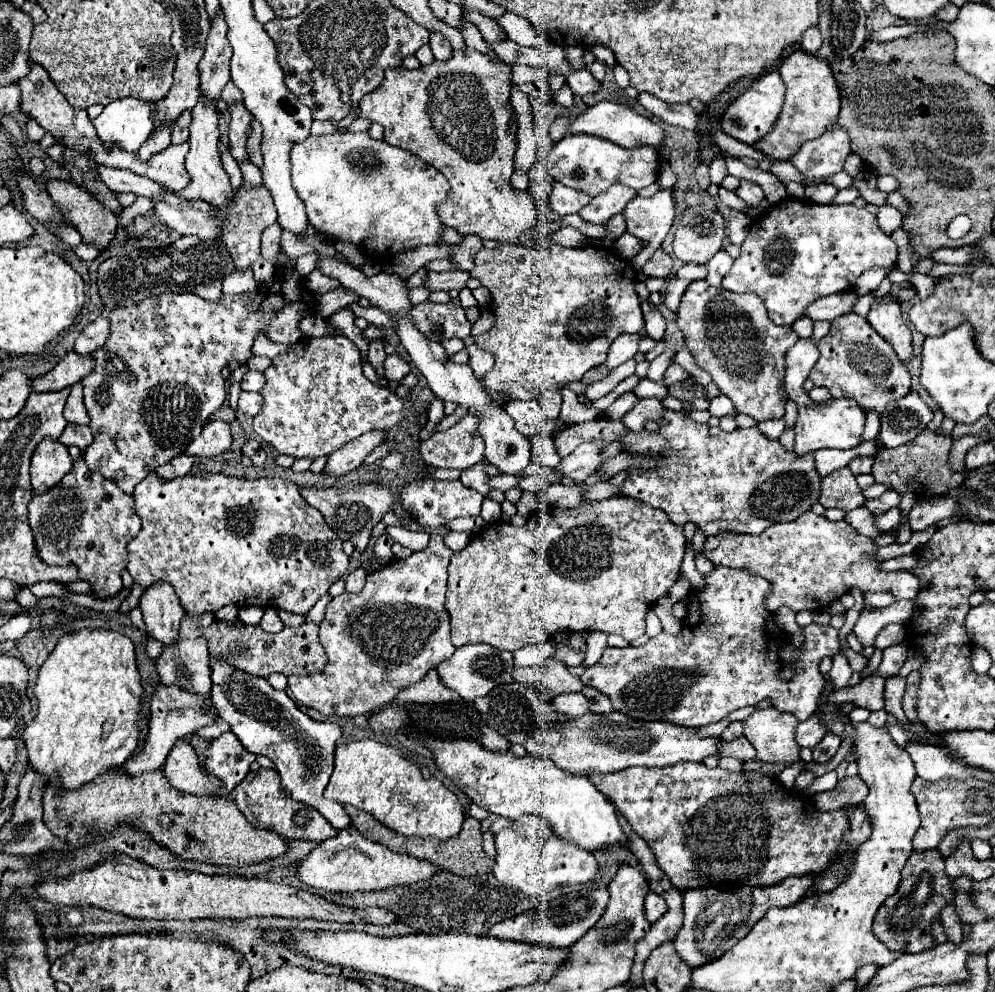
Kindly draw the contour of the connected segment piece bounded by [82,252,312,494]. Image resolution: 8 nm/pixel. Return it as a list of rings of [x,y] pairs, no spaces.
[[[284,252],[278,256],[276,268],[278,268],[278,272],[276,272],[276,282],[274,282],[272,286],[260,288],[258,292],[250,294],[248,298],[246,298],[246,296],[228,296],[228,294],[226,294],[220,302],[210,304],[210,302],[206,302],[206,300],[202,300],[200,296],[194,296],[194,294],[160,294],[160,296],[146,298],[146,300],[142,300],[142,302],[138,302],[138,304],[134,304],[134,306],[130,306],[130,308],[116,308],[114,312],[108,314],[108,318],[110,318],[110,322],[112,322],[112,336],[108,338],[108,342],[106,342],[102,348],[98,348],[98,350],[92,354],[92,356],[96,358],[96,368],[94,368],[94,372],[82,378],[82,386],[84,386],[84,406],[86,406],[88,416],[90,416],[90,430],[94,432],[92,444],[84,450],[84,462],[86,462],[86,466],[88,466],[90,470],[100,472],[102,476],[114,480],[124,492],[132,494],[132,492],[134,492],[134,486],[136,486],[140,480],[144,480],[156,466],[162,466],[162,464],[170,462],[174,456],[182,454],[182,452],[186,450],[186,446],[190,444],[190,440],[194,440],[194,438],[202,432],[202,428],[204,428],[204,424],[208,422],[208,418],[210,418],[216,410],[222,408],[222,404],[224,404],[224,400],[226,400],[226,386],[224,386],[224,378],[220,376],[220,372],[222,372],[222,368],[228,366],[232,360],[246,362],[246,360],[252,356],[252,342],[254,342],[254,334],[256,334],[256,332],[266,332],[266,336],[268,336],[272,342],[280,342],[280,344],[286,344],[286,346],[290,346],[290,344],[294,344],[294,342],[298,342],[298,340],[302,338],[302,334],[300,334],[296,322],[300,320],[300,316],[302,316],[304,310],[310,310],[310,308],[304,308],[304,306],[312,304],[312,296],[306,292],[304,284],[298,282],[298,280],[292,276],[294,260],[288,258]]]

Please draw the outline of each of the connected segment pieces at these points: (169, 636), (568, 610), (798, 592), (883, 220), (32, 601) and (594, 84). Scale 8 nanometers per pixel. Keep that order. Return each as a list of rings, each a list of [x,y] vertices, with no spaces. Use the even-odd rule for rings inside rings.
[[[154,582],[140,596],[140,608],[144,614],[146,630],[152,638],[164,642],[166,646],[178,640],[178,624],[184,616],[184,608],[166,582]]]
[[[614,496],[608,500],[600,500],[596,504],[588,504],[586,508],[580,510],[558,510],[552,506],[546,506],[542,510],[536,510],[534,514],[528,516],[526,524],[522,528],[516,528],[508,522],[492,522],[488,526],[484,526],[484,530],[480,534],[476,534],[472,538],[472,542],[456,552],[450,560],[448,566],[448,592],[446,592],[446,608],[448,614],[452,618],[452,644],[456,648],[470,644],[470,642],[486,642],[490,646],[496,646],[500,650],[508,650],[514,652],[526,644],[544,644],[548,642],[554,632],[558,630],[572,630],[572,632],[604,632],[604,634],[618,634],[624,640],[632,642],[638,636],[644,634],[646,628],[646,614],[650,610],[650,606],[664,594],[668,592],[668,588],[676,582],[676,578],[680,576],[680,564],[684,558],[684,548],[686,548],[686,536],[682,532],[682,526],[676,526],[670,522],[670,518],[666,516],[666,512],[652,508],[640,500],[634,498],[624,498],[624,496]]]
[[[812,510],[804,512],[798,520],[772,524],[758,536],[720,532],[718,536],[708,536],[704,544],[704,552],[714,566],[722,564],[746,570],[772,584],[766,598],[766,608],[770,612],[776,612],[780,606],[790,606],[796,612],[824,610],[852,588],[862,592],[890,592],[896,600],[914,600],[922,588],[918,576],[910,570],[882,572],[882,560],[874,554],[876,550],[878,544],[874,544],[872,538],[858,534],[848,522],[830,522],[826,516],[818,516]]]
[[[884,204],[882,208],[878,208],[878,224],[884,234],[892,236],[892,232],[902,226],[902,214],[894,206]]]
[[[24,587],[22,590],[20,590],[20,592],[18,592],[16,601],[18,601],[18,603],[27,611],[35,611],[37,598],[30,592],[28,588]]]
[[[576,70],[572,76],[568,76],[568,86],[572,88],[574,94],[584,96],[584,94],[596,94],[598,92],[598,80],[586,70]]]

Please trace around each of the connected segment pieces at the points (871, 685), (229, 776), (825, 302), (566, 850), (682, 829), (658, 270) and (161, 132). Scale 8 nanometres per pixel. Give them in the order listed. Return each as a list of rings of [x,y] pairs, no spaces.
[[[879,675],[864,678],[858,686],[836,688],[830,694],[828,704],[852,703],[856,708],[877,711],[884,708],[885,679]]]
[[[226,732],[220,738],[212,740],[206,752],[206,770],[218,776],[224,782],[220,796],[228,796],[238,782],[246,778],[250,772],[250,764],[256,760],[256,754],[246,752],[242,742],[234,736],[234,732]]]
[[[854,290],[830,294],[830,296],[818,298],[814,304],[810,304],[806,308],[806,316],[810,316],[812,320],[834,320],[834,316],[852,312],[856,302],[858,302],[858,294]]]
[[[524,816],[510,828],[496,834],[496,864],[494,876],[526,896],[548,894],[558,886],[576,886],[592,882],[598,874],[598,862],[592,852],[558,838],[550,824],[540,816]]]
[[[680,762],[666,768],[626,768],[612,774],[584,774],[594,788],[610,798],[630,828],[648,842],[658,866],[680,892],[700,886],[720,886],[730,880],[740,880],[750,886],[772,886],[788,876],[822,872],[830,866],[838,844],[842,844],[842,836],[850,830],[850,808],[820,812],[814,808],[810,796],[784,788],[776,776],[760,770],[728,772],[722,768],[708,768],[702,762]]]
[[[658,248],[656,254],[646,262],[642,272],[652,278],[668,278],[672,274],[672,258],[662,248]]]
[[[162,124],[162,128],[150,134],[150,138],[142,144],[142,148],[138,150],[138,158],[148,160],[152,154],[164,150],[170,144],[170,132],[172,132],[172,124]]]

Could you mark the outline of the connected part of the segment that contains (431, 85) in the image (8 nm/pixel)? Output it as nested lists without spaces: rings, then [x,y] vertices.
[[[472,48],[454,50],[454,56],[446,62],[434,60],[416,70],[406,70],[404,66],[390,68],[382,86],[360,100],[360,116],[382,124],[388,144],[420,156],[448,178],[450,198],[438,206],[440,220],[446,226],[460,234],[476,234],[484,240],[520,244],[520,238],[540,222],[540,212],[532,196],[526,190],[516,192],[510,182],[516,152],[516,140],[506,130],[510,120],[510,84],[508,64],[496,64]]]

